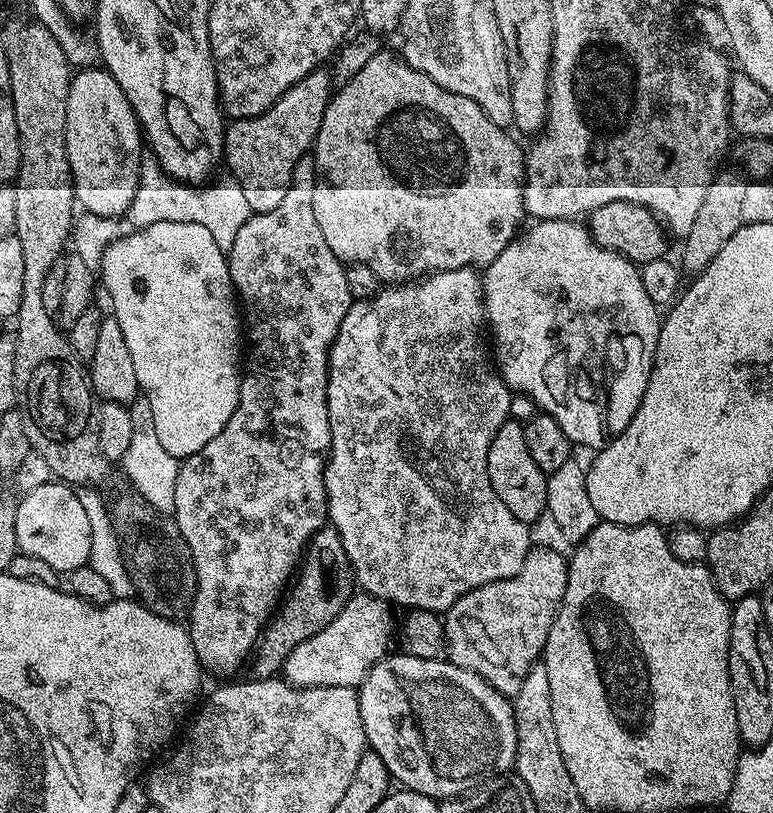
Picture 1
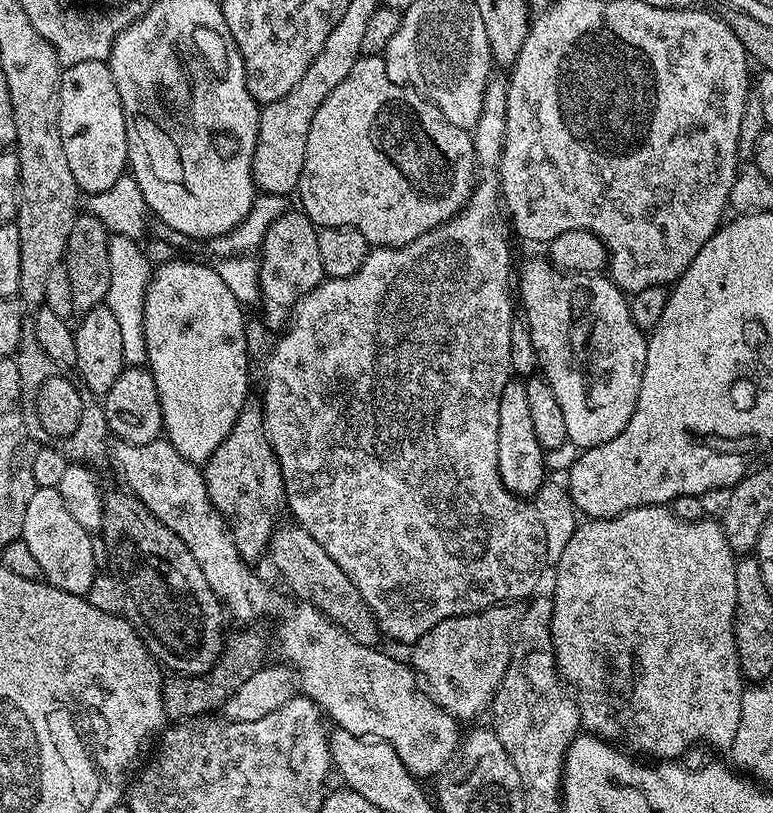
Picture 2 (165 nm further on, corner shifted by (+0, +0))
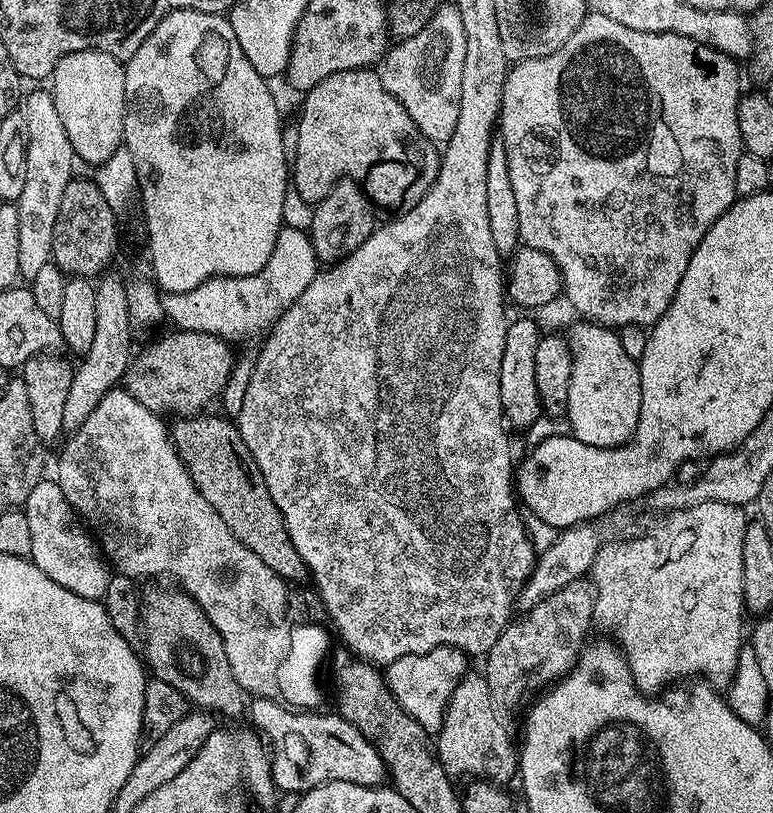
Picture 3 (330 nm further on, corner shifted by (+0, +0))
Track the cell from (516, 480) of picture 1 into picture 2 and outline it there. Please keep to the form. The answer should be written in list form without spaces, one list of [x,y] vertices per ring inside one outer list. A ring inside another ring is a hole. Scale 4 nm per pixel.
[[[510,378],[506,386],[502,386],[502,398],[498,398],[498,474],[502,478],[502,486],[506,486],[506,490],[510,490],[516,496],[534,497],[546,481],[544,459],[546,459],[545,450],[534,435],[524,380]]]

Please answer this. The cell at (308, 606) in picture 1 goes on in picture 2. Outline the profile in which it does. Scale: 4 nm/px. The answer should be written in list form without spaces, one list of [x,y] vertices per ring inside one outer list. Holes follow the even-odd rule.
[[[236,632],[224,641],[224,649],[220,651],[215,666],[197,676],[165,675],[162,686],[164,699],[164,715],[169,721],[179,722],[191,718],[202,718],[215,710],[223,709],[225,702],[265,663],[264,640],[256,632]]]

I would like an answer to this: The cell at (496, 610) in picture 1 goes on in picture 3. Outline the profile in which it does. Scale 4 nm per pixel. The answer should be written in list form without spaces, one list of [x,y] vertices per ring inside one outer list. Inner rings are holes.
[[[435,648],[426,654],[406,654],[406,658],[398,658],[387,665],[386,679],[390,694],[422,726],[422,730],[439,734],[442,730],[444,712],[448,708],[450,698],[454,694],[454,686],[469,671],[469,657],[460,648]]]

